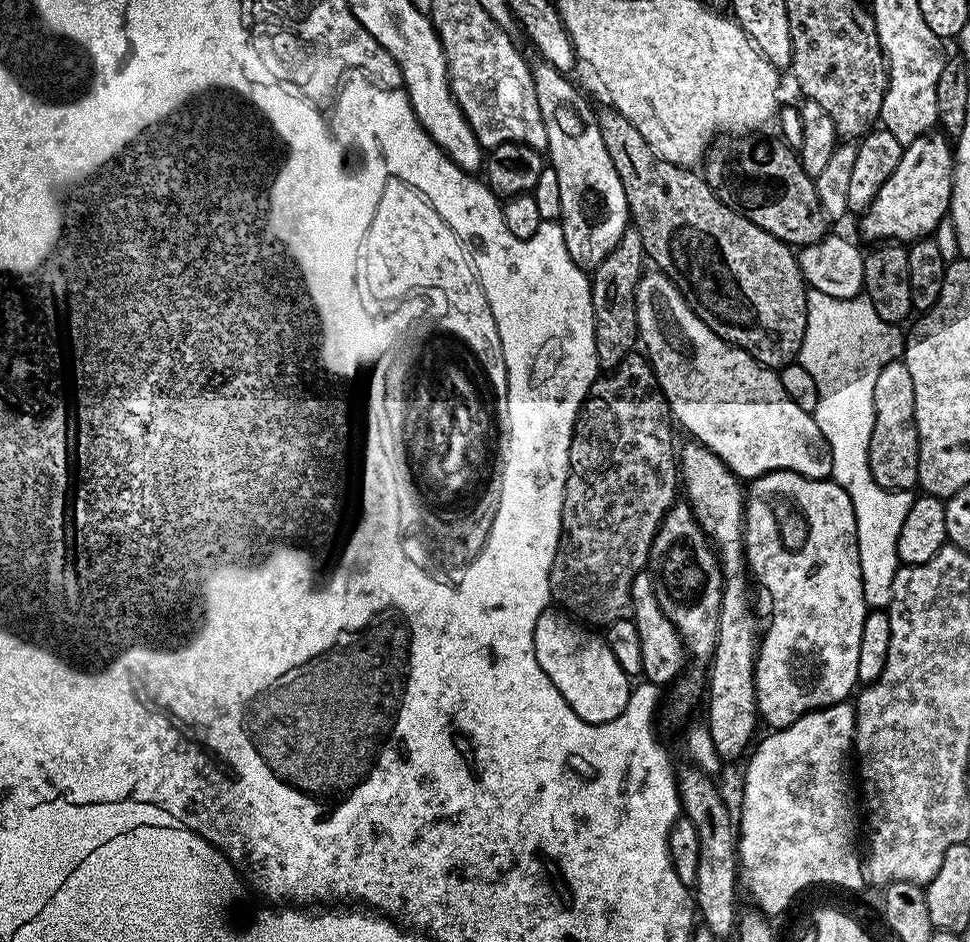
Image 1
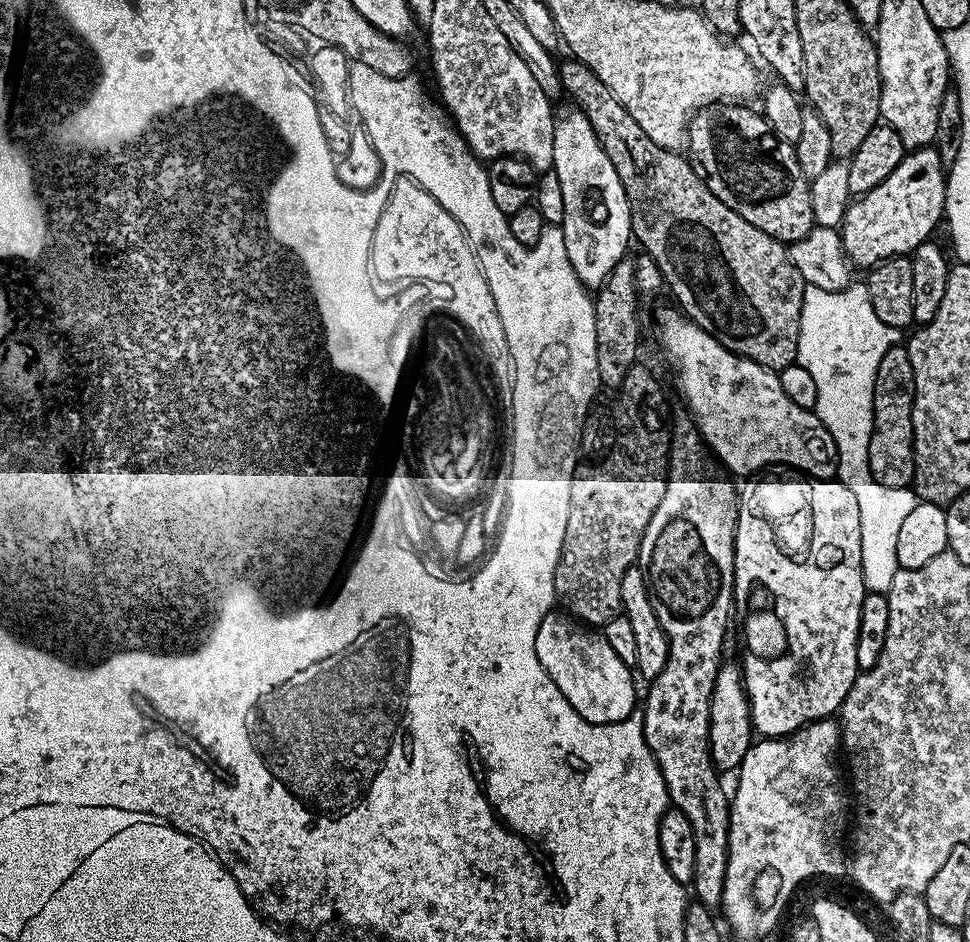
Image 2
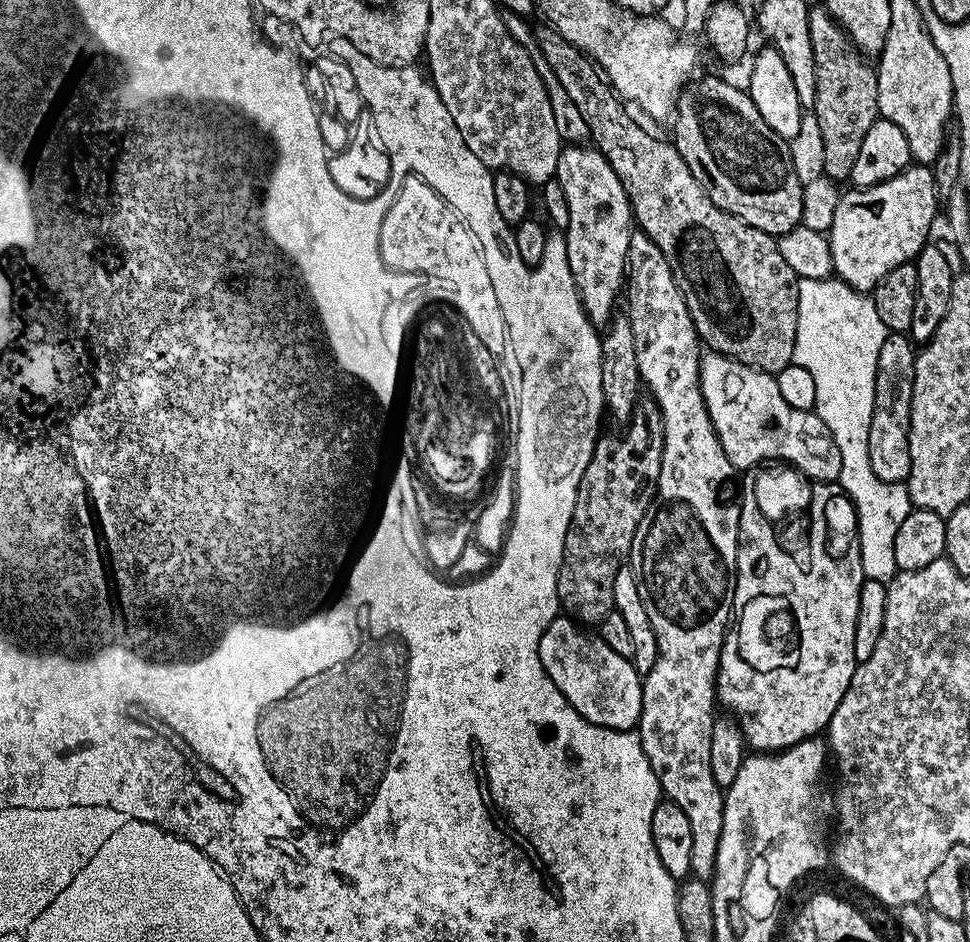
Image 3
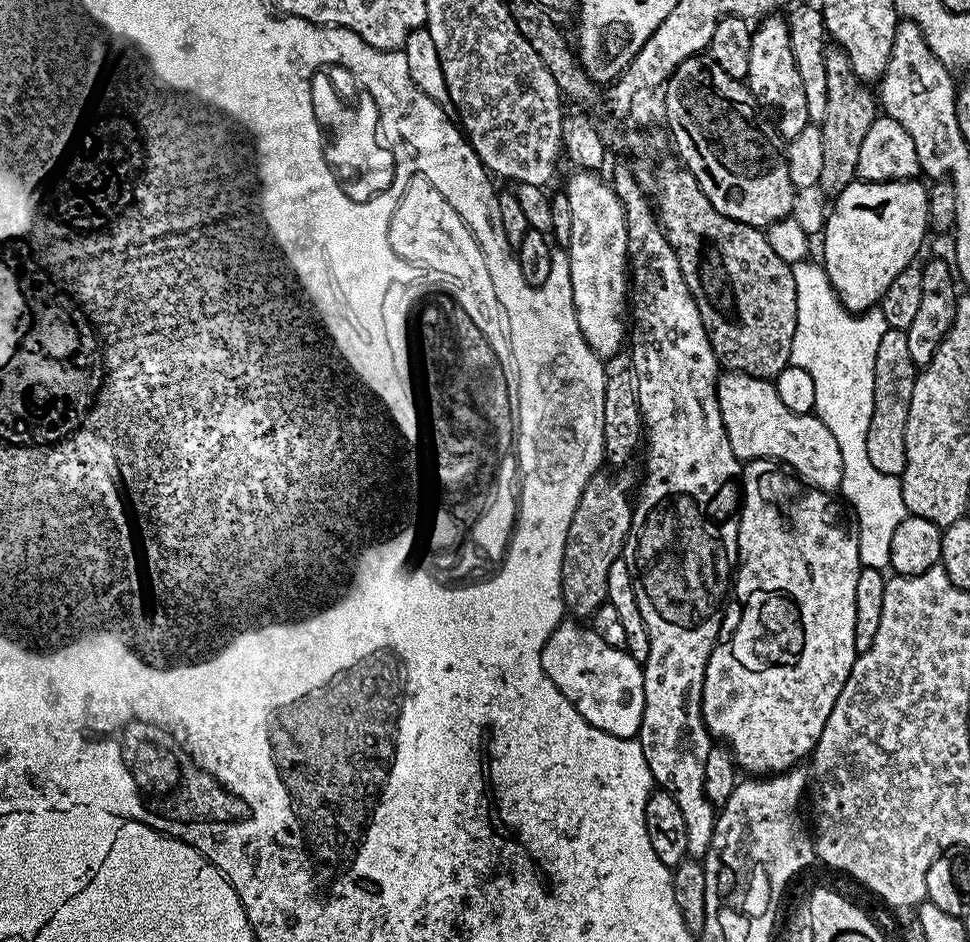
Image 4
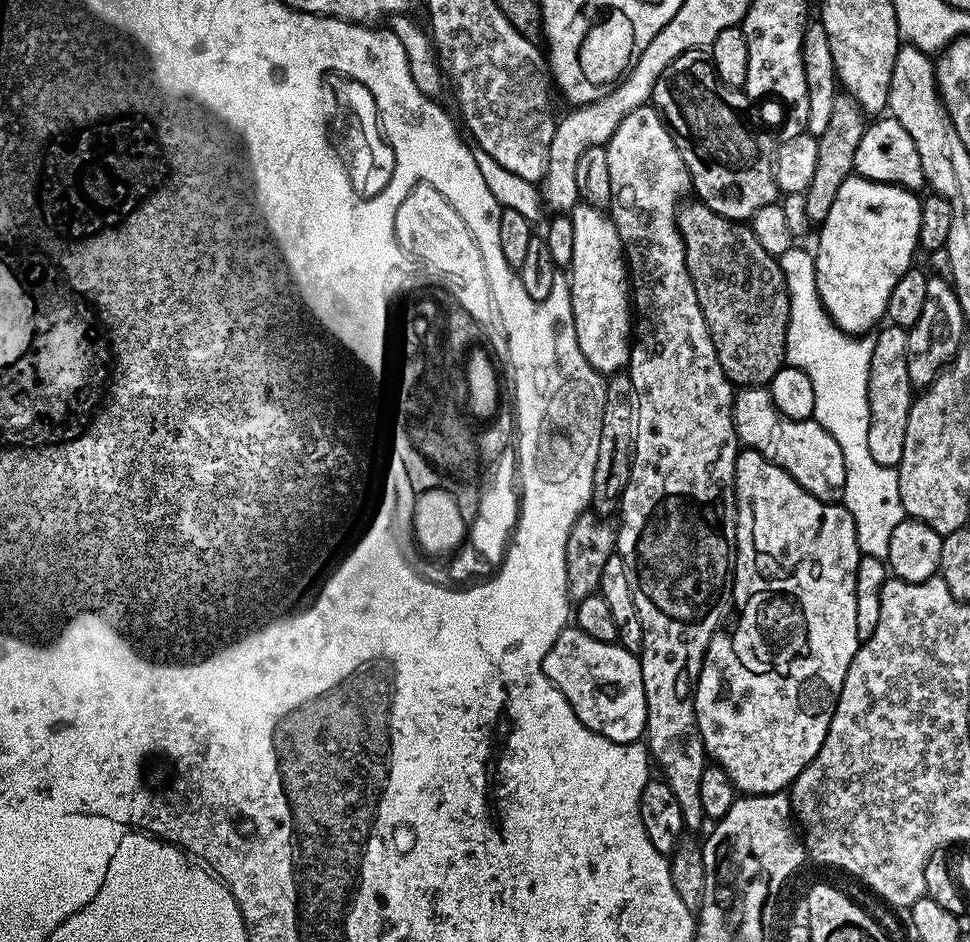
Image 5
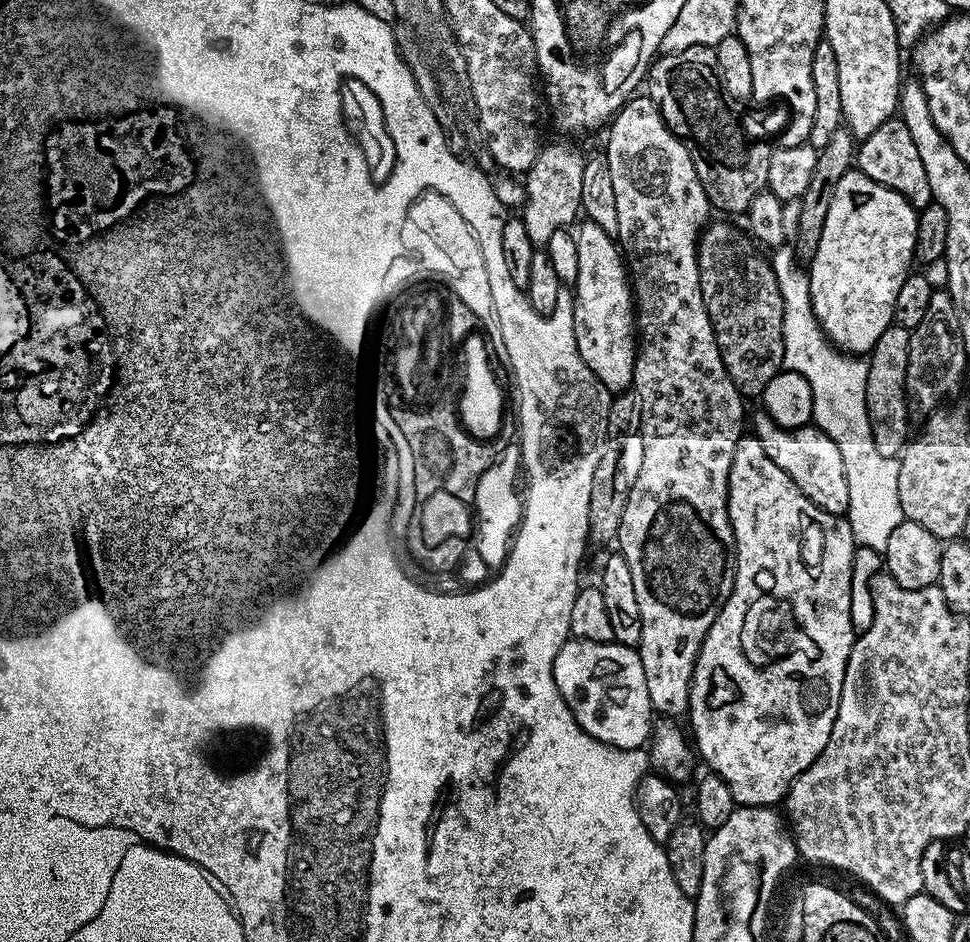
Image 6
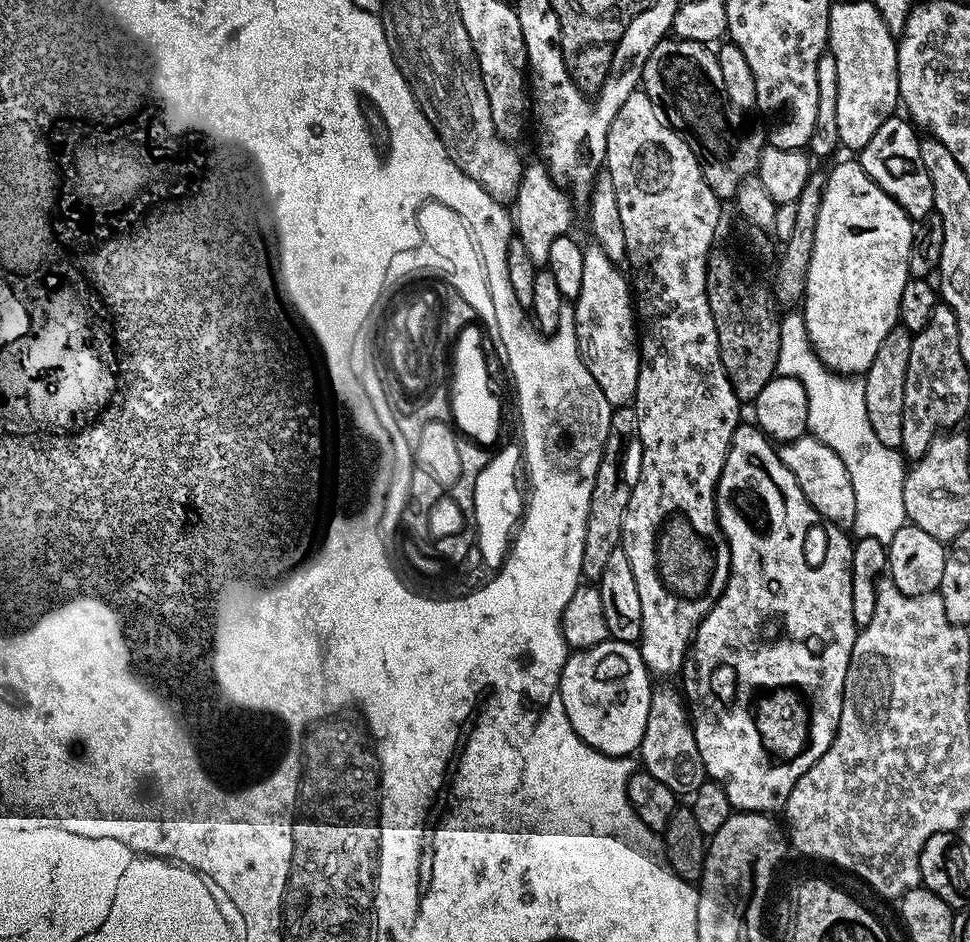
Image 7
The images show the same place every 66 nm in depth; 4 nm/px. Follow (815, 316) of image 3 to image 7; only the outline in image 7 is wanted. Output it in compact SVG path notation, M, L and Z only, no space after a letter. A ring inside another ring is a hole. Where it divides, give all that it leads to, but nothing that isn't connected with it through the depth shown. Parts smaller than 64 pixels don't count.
M792 310L780 322L780 349L778 350L777 376L798 378L806 386L808 399L808 432L828 444L842 458L854 486L856 503L856 523L854 532L857 537L878 538L887 545L906 523L902 490L906 475L906 460L897 449L882 446L878 434L866 418L866 390L863 379L856 376L841 376L831 372L816 357L810 338L806 334L803 315Z

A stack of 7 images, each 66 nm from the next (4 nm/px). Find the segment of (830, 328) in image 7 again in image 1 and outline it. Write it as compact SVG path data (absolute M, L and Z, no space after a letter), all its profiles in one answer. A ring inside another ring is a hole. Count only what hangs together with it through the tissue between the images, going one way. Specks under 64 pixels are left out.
M933 130L918 136L905 147L898 170L886 178L878 198L859 217L860 232L872 242L915 242L935 233L952 207L954 148L947 136Z

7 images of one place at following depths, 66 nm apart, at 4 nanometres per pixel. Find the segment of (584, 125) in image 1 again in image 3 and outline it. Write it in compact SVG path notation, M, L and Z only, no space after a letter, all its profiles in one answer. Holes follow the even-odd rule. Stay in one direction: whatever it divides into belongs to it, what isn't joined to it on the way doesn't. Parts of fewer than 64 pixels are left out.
M565 147L558 158L554 178L566 194L570 214L566 259L570 262L570 274L580 295L580 305L594 326L607 325L617 311L616 295L619 292L621 295L626 280L628 240L634 231L632 205L618 174L614 174L610 162L606 162L595 147Z

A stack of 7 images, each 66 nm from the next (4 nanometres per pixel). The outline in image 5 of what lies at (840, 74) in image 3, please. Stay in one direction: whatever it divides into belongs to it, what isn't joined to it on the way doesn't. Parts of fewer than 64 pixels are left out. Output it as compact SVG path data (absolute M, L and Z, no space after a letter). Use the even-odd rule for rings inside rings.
M837 94L834 98L834 110L826 131L818 137L818 163L814 169L814 178L810 181L806 198L806 218L810 218L813 226L824 223L826 214L830 214L830 206L834 206L834 198L838 198L838 189L854 172L854 154L858 154L858 142L862 142L862 134L866 127L866 113L860 109L858 102L847 94Z

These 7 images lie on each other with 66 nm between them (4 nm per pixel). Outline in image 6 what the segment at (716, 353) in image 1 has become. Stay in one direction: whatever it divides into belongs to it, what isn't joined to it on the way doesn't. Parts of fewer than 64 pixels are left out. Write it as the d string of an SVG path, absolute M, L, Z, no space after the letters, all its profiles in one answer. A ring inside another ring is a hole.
M757 412L752 430L771 460L800 487L814 506L832 516L844 516L850 502L850 486L846 482L846 466L842 466L842 454L837 444L814 426L784 429L775 424L767 412Z

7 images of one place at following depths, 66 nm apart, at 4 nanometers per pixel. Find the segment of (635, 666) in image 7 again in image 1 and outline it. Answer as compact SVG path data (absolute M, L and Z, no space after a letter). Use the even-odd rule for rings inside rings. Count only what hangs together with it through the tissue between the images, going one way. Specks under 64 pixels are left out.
M546 610L538 618L536 623L536 637L534 638L534 654L538 658L538 666L546 670L546 678L554 682L558 694L566 698L566 702L582 718L591 724L605 724L611 720L616 720L622 710L626 710L628 705L628 693L630 691L630 677L624 673L622 666L618 666L618 658L610 650L607 639L600 636L599 631L585 626L581 621L573 618L563 610Z

